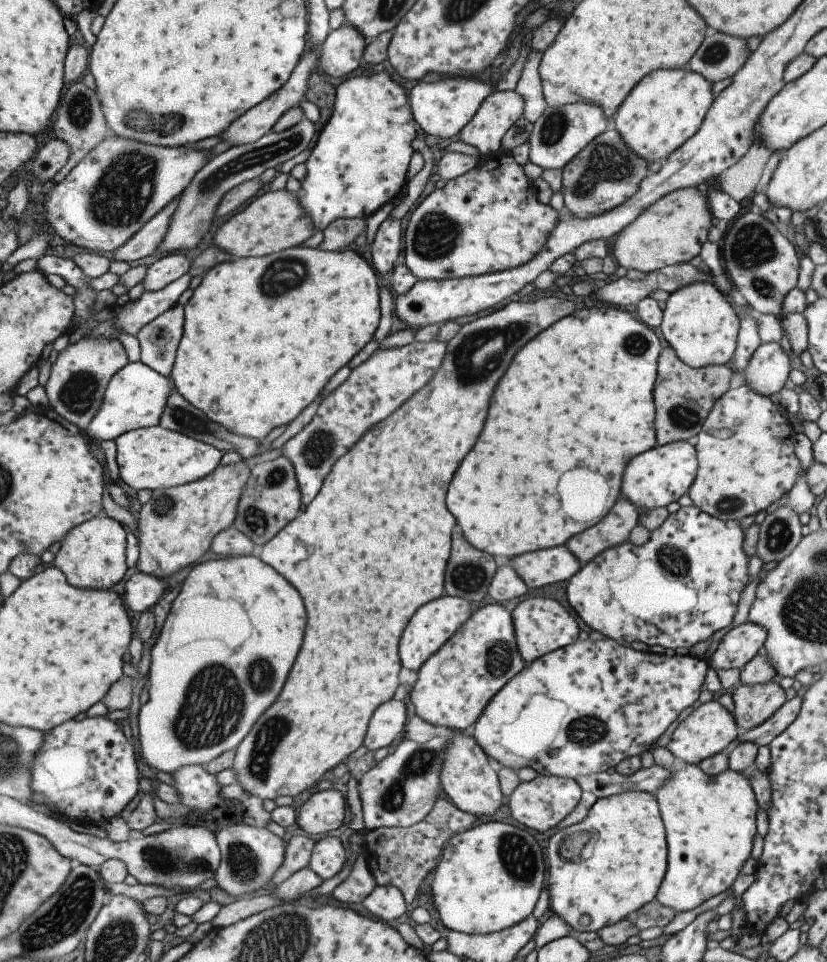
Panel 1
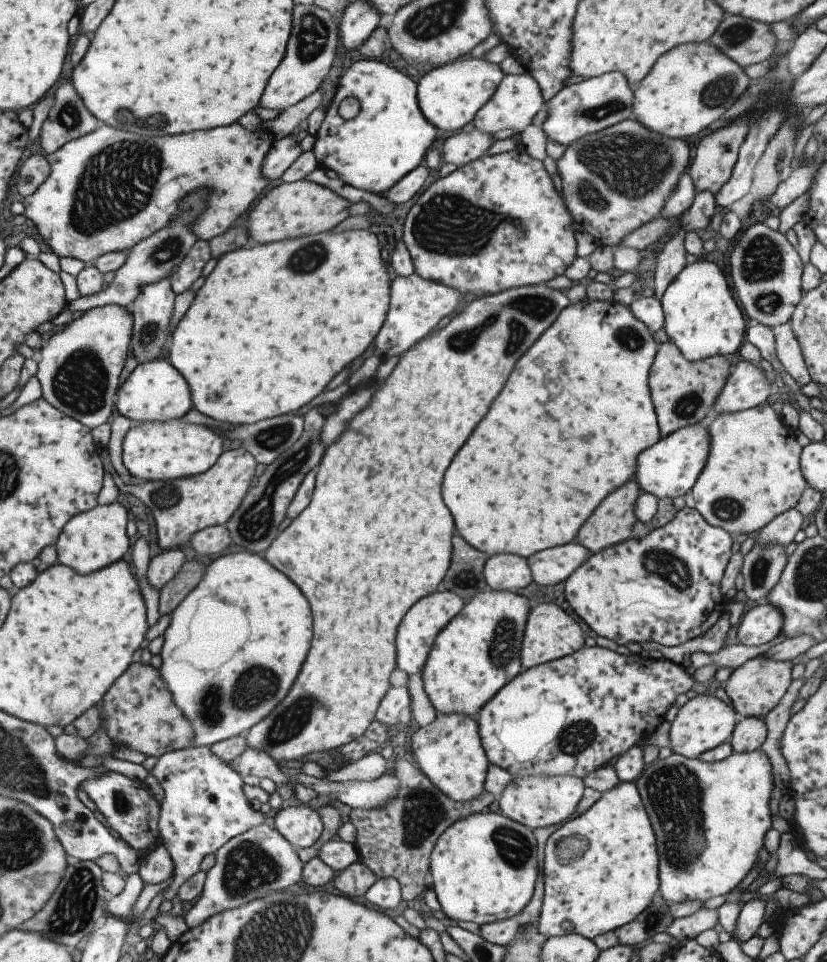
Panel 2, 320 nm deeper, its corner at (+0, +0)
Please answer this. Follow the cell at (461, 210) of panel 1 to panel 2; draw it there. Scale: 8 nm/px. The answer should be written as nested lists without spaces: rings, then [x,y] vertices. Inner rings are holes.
[[[521,147],[510,152],[495,154],[494,156],[482,155],[480,158],[459,166],[445,178],[437,178],[433,184],[429,184],[417,198],[417,202],[409,208],[405,222],[403,222],[403,236],[401,241],[407,248],[414,267],[414,274],[425,280],[442,283],[443,286],[459,290],[459,292],[485,292],[485,295],[493,295],[514,288],[535,285],[546,282],[557,276],[563,275],[565,268],[576,258],[576,242],[574,232],[571,230],[571,216],[565,209],[561,196],[557,194],[553,184],[543,167],[542,162],[527,156]]]

